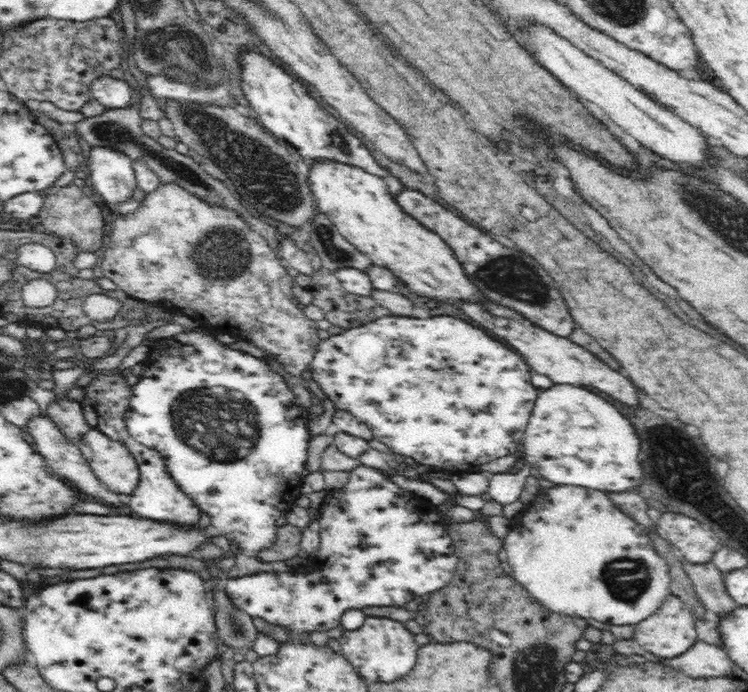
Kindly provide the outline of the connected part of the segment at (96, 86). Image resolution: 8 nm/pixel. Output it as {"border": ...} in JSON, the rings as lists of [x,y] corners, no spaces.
{"border":[[[96,78],[90,84],[90,94],[96,98],[106,110],[122,110],[126,108],[132,92],[132,80],[116,80],[116,78]]]}

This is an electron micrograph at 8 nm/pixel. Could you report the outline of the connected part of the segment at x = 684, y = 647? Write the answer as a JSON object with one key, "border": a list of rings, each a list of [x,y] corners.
{"border":[[[668,596],[666,602],[660,606],[660,610],[656,610],[650,618],[646,618],[644,622],[638,622],[636,626],[632,626],[632,634],[634,640],[648,652],[652,652],[654,656],[666,660],[666,658],[678,658],[680,654],[686,654],[696,642],[698,642],[698,634],[694,628],[694,614],[692,610],[676,596]]]}

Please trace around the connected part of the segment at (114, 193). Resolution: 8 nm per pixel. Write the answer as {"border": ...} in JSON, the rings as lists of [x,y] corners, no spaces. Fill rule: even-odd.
{"border":[[[92,146],[90,156],[88,156],[88,168],[90,168],[90,178],[94,190],[108,202],[120,202],[130,198],[130,190],[136,184],[134,178],[134,168],[132,168],[132,158],[128,158],[124,152],[108,148],[108,146]]]}

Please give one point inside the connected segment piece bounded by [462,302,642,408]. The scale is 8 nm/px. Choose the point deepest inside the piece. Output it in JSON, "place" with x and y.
{"place":[561,360]}

